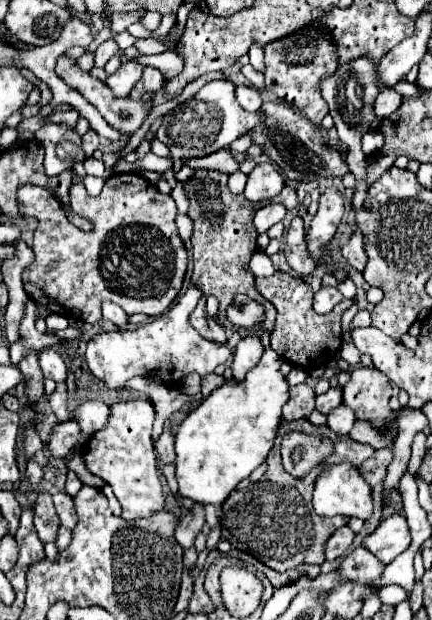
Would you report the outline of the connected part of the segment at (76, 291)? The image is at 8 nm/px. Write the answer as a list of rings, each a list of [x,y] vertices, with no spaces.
[[[113,173],[105,181],[99,197],[89,197],[82,182],[73,184],[70,189],[70,202],[71,208],[75,209],[79,216],[93,223],[93,229],[89,233],[69,223],[59,201],[45,187],[25,183],[17,189],[19,213],[33,215],[37,219],[35,241],[31,245],[35,253],[35,261],[29,267],[25,267],[23,283],[27,295],[33,301],[37,301],[39,315],[45,317],[49,313],[59,313],[65,317],[83,319],[87,323],[97,323],[101,319],[103,301],[117,303],[119,307],[123,307],[127,315],[133,313],[145,313],[149,317],[163,315],[173,303],[173,299],[177,297],[177,293],[181,291],[181,283],[187,269],[187,251],[177,233],[177,225],[175,225],[177,207],[173,197],[159,193],[141,175]]]

